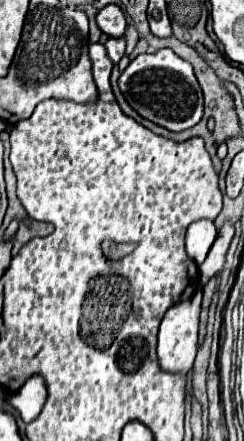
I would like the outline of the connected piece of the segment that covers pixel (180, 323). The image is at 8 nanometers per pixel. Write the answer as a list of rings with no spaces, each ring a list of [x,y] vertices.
[[[197,291],[189,301],[173,305],[165,313],[157,345],[157,357],[163,371],[187,375],[193,369],[197,353],[199,307],[201,307],[201,291]]]

